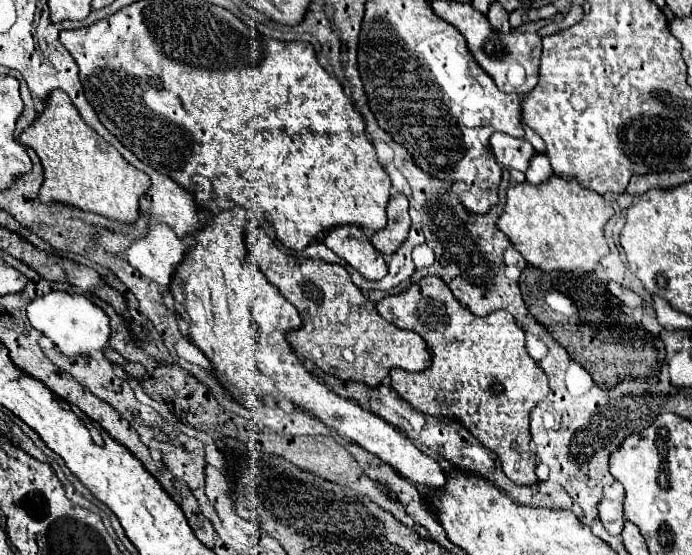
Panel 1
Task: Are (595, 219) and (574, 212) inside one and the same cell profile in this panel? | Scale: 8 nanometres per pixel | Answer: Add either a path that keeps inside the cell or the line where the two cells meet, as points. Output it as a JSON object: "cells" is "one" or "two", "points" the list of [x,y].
{"cells":"one","points":[[583,223]]}

